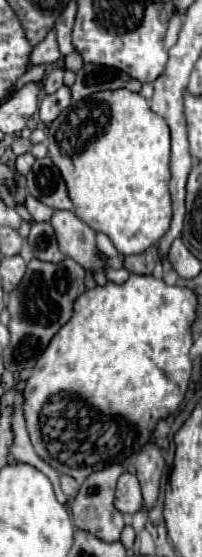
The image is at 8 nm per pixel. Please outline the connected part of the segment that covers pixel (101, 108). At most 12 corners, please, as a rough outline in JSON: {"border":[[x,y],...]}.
{"border":[[100,91],[48,127],[74,213],[118,253],[170,227],[170,129]]}

